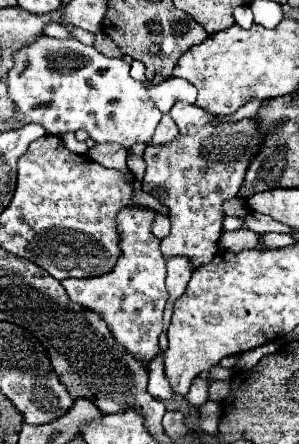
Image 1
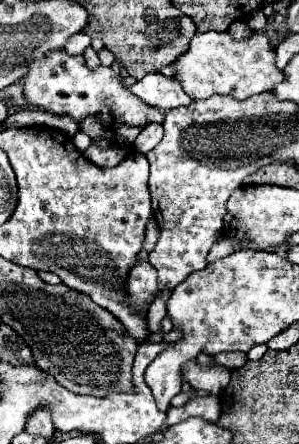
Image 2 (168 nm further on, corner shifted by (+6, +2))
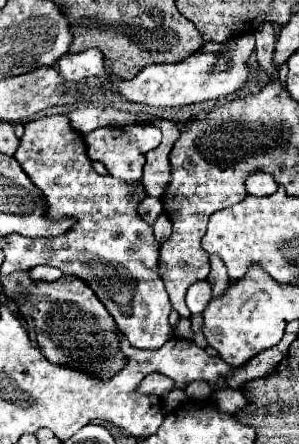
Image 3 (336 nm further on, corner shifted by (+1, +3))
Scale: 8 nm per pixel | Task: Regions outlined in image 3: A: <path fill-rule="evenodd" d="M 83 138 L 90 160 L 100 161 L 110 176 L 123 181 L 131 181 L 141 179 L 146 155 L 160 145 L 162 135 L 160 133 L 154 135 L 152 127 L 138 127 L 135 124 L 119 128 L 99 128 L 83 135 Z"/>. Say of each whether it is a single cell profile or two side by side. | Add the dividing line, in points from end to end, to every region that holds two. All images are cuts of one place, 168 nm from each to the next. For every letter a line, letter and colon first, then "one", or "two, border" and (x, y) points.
A: one

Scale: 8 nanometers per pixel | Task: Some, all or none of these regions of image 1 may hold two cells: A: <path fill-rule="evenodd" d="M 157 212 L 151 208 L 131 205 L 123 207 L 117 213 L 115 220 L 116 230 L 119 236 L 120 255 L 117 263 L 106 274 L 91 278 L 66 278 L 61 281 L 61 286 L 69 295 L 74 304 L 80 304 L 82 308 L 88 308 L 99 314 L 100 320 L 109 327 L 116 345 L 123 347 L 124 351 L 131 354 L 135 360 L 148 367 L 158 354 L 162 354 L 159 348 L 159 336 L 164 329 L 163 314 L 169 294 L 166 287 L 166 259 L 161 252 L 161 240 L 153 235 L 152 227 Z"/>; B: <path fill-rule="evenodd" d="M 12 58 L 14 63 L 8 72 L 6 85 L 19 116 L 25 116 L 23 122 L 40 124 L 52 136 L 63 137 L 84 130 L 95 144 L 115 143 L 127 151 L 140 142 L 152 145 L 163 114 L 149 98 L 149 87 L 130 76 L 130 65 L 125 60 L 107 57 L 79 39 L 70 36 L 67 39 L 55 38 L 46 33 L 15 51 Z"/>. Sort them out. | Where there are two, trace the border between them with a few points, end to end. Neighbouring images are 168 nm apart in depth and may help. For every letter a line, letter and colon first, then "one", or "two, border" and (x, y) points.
A: one
B: one

